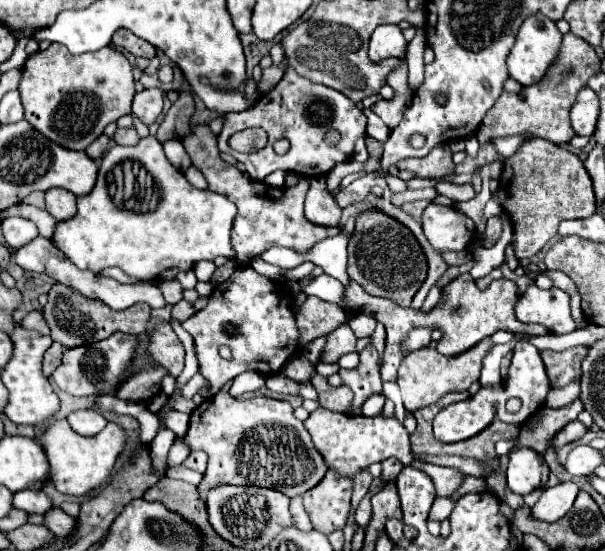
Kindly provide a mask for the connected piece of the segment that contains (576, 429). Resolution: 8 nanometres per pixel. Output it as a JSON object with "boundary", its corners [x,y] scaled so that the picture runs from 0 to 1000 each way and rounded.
{"boundary":[[[949,762],[949,766],[942,766],[939,773],[932,773],[932,777],[912,795],[912,809],[929,813],[929,809],[936,809],[936,806],[962,795],[969,784],[972,784],[972,777],[969,777],[959,762]]]}

